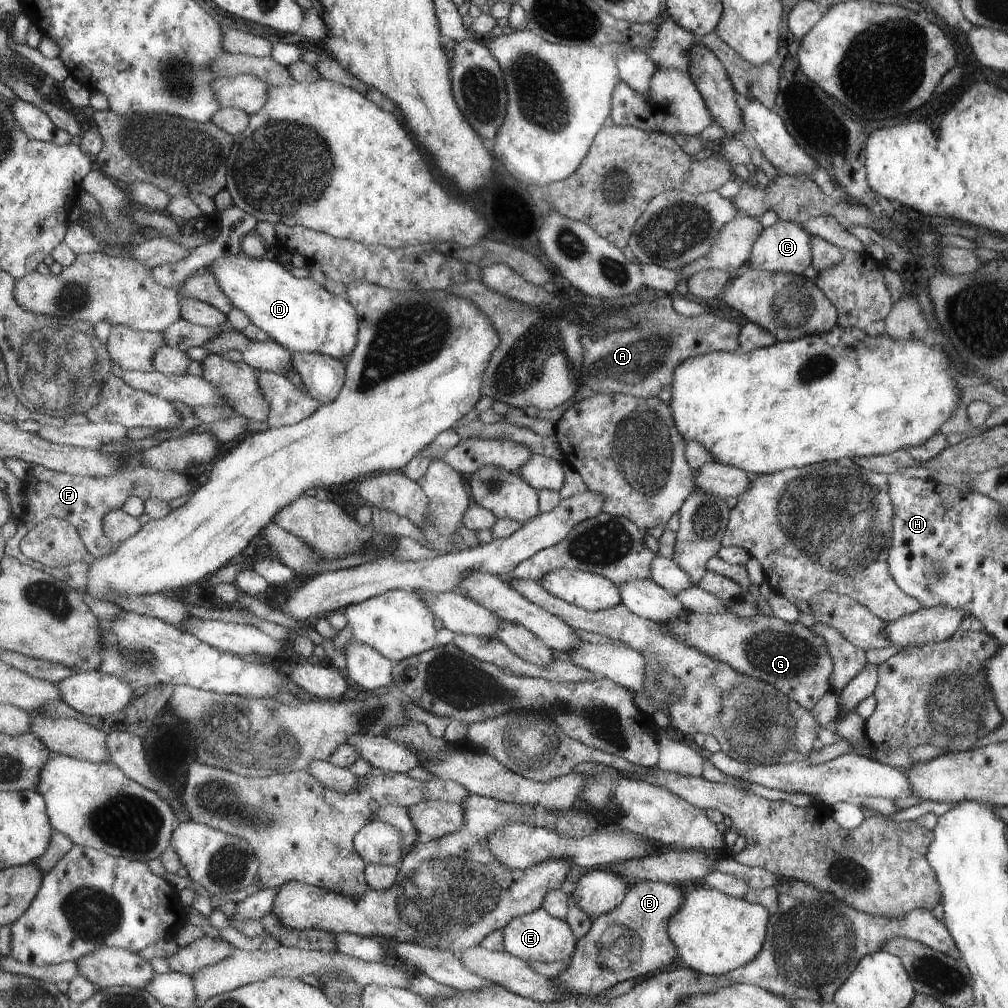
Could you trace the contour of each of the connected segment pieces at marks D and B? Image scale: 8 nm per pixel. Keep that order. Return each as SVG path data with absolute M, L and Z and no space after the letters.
M241 252L233 258L215 259L210 264L209 273L218 278L220 286L229 295L235 307L243 310L253 324L286 349L300 353L321 353L331 355L333 358L343 358L347 354L350 356L356 348L360 332L360 318L356 306L353 306L348 298L325 290L311 278L296 278L289 269L287 260L278 256L269 254L263 258L253 258Z
M661 881L633 882L615 909L592 919L589 932L576 942L568 967L553 978L554 982L569 996L596 997L615 983L667 966L678 952L668 935L668 918L683 904L688 887Z

